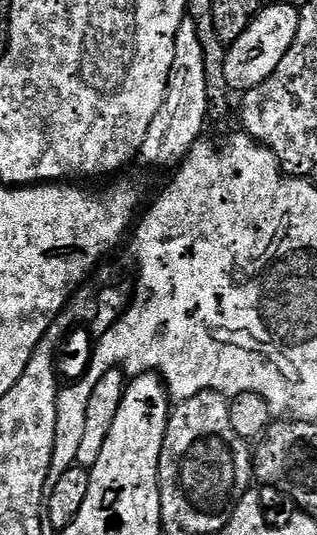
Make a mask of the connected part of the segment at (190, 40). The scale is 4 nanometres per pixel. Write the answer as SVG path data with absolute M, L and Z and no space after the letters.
M186 21L179 25L179 33L175 37L175 61L171 61L167 93L159 113L155 113L155 121L151 121L151 129L147 129L140 162L145 162L149 167L172 168L180 164L197 140L202 138L205 118L210 118L210 115L203 45L199 45L199 33L195 33L195 25Z

